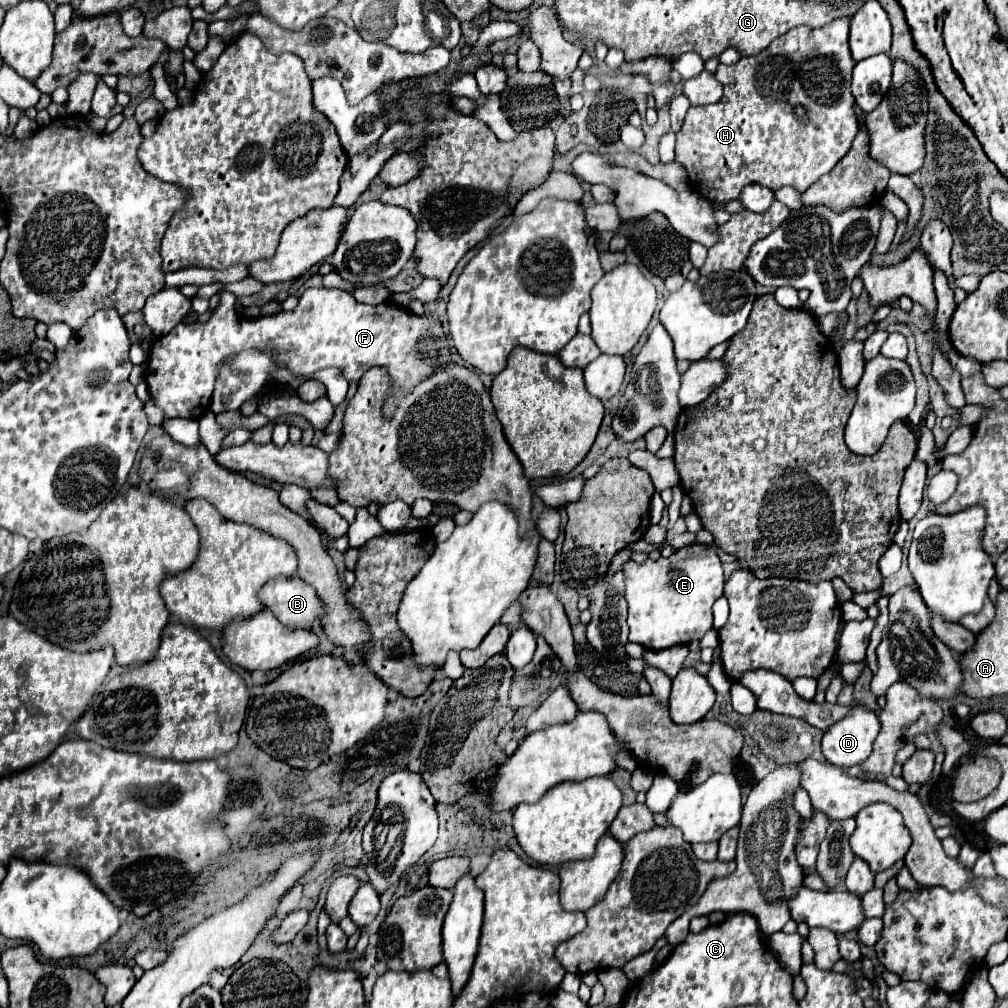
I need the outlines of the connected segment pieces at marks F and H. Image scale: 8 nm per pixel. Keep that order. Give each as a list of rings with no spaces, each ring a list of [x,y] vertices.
[[[308,288],[292,312],[282,310],[272,316],[246,318],[236,314],[234,304],[234,296],[222,296],[220,306],[208,322],[178,324],[170,334],[154,342],[148,358],[146,384],[154,406],[164,412],[164,422],[168,418],[200,418],[210,407],[222,362],[230,354],[242,350],[264,350],[272,346],[272,350],[276,350],[274,362],[296,378],[312,376],[320,368],[336,366],[352,384],[360,382],[360,378],[374,366],[386,368],[392,394],[384,400],[382,414],[388,420],[396,414],[398,402],[412,392],[420,380],[432,376],[444,366],[442,362],[452,362],[450,336],[446,336],[440,316],[412,314],[394,302],[372,306],[358,302],[346,290]]]
[[[836,18],[834,22],[830,22],[822,28],[796,26],[796,28],[788,30],[784,36],[776,38],[764,52],[760,52],[756,56],[750,56],[750,58],[748,56],[740,58],[740,62],[732,64],[732,66],[724,66],[724,64],[718,66],[714,76],[716,76],[716,80],[720,80],[720,84],[724,88],[722,98],[716,104],[710,104],[710,106],[692,106],[686,114],[686,120],[680,128],[680,132],[676,134],[676,162],[680,162],[686,168],[690,186],[698,194],[702,194],[702,196],[706,196],[708,200],[714,200],[714,202],[728,202],[728,200],[736,200],[738,194],[740,194],[740,188],[746,186],[746,184],[760,184],[760,186],[766,186],[770,190],[776,190],[780,186],[792,186],[798,192],[806,192],[820,176],[828,174],[838,164],[838,160],[850,150],[852,140],[860,130],[858,128],[858,118],[856,118],[856,112],[854,112],[854,96],[852,96],[852,88],[850,88],[854,60],[852,60],[850,50],[848,50],[848,28],[850,28],[850,18]]]

